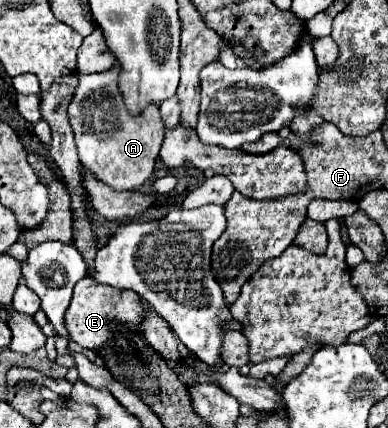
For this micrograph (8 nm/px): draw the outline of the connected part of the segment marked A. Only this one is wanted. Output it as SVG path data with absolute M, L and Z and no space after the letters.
M118 64L100 74L80 74L78 88L68 106L80 162L114 190L134 190L154 172L154 164L164 140L160 110L150 104L142 114L130 116L118 90Z

